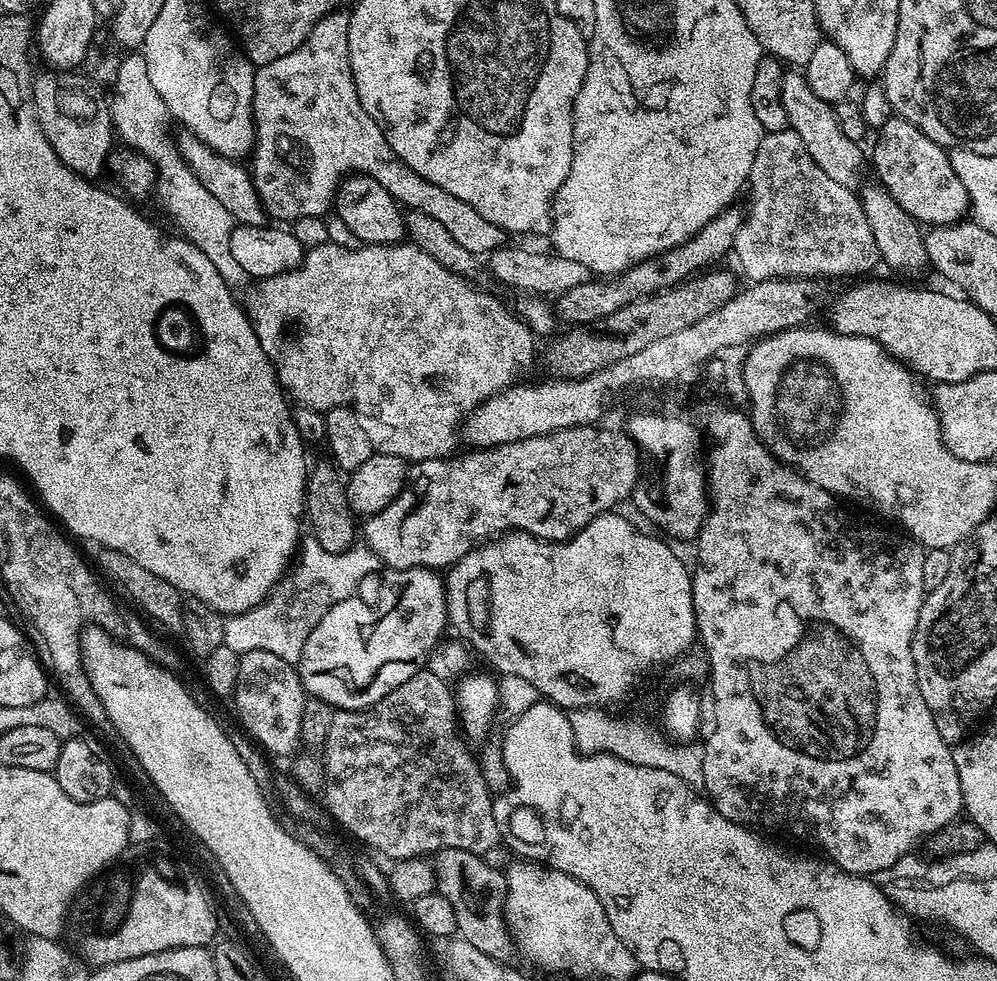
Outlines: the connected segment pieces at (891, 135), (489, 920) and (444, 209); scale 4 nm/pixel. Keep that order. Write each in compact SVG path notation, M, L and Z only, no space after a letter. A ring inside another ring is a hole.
M889 118L875 134L876 145L872 148L872 156L870 152L870 168L876 171L875 179L880 187L892 195L894 202L898 202L898 206L902 206L906 214L910 214L924 226L959 224L969 215L966 186L962 186L962 178L958 178L958 174L954 174L954 166L950 166L949 149L934 142L934 138L926 138L926 134L922 134L922 130L918 130L918 126L914 126L909 120Z
M442 850L431 857L430 863L436 875L436 891L454 906L459 939L470 942L474 950L492 960L508 962L514 956L514 945L508 923L504 921L504 872L486 861L484 856L470 854L470 850Z
M337 10L323 16L314 30L310 30L302 46L282 58L274 58L274 62L259 65L255 73L252 121L256 127L256 147L250 153L250 177L261 206L273 221L291 222L311 216L327 217L341 180L349 174L359 174L374 178L374 182L378 182L378 186L382 186L382 190L389 192L396 203L405 209L434 218L454 237L458 246L470 250L473 256L484 258L495 248L505 247L504 229L482 218L482 214L478 214L474 206L466 206L462 198L446 194L442 186L434 186L434 182L426 182L426 178L410 170L410 166L406 166L406 162L394 154L378 122L366 114L354 86L354 74L350 70L350 15L347 11Z

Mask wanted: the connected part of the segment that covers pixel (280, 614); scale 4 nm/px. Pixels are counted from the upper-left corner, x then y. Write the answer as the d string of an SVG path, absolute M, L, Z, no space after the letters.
M305 539L299 545L290 571L272 587L268 597L258 606L225 619L224 644L239 653L270 650L270 654L278 654L278 658L299 665L302 646L310 638L310 630L318 626L322 614L333 604L357 595L356 587L364 576L381 568L379 558L367 546L353 546L345 552L330 554L316 540Z

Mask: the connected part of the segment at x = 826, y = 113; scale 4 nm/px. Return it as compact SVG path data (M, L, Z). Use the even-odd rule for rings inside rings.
M785 71L782 78L782 104L786 106L788 127L800 135L802 146L810 150L810 158L814 158L814 162L818 162L818 166L822 166L822 170L834 178L834 182L842 182L842 186L855 189L861 183L860 171L866 168L865 153L863 156L860 153L861 145L851 141L840 129L835 107L822 102L822 98L810 90L810 82L806 82L803 71Z

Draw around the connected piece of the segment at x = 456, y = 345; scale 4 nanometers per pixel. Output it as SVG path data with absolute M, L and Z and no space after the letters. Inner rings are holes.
M329 242L317 248L307 249L304 261L291 272L261 280L255 285L256 308L264 316L253 315L251 322L252 327L256 329L256 337L260 339L262 350L274 361L280 387L293 401L296 399L298 403L313 408L317 414L328 412L331 408L353 408L361 418L377 420L392 435L392 440L382 444L383 451L389 452L392 456L400 456L405 462L442 460L451 457L457 451L456 436L458 440L465 416L473 412L483 400L489 400L497 392L513 387L523 377L520 375L523 374L524 368L530 367L532 359L536 356L537 341L524 321L513 315L509 305L507 308L506 305L499 304L490 293L483 292L480 288L471 288L468 284L471 283L465 277L456 276L450 270L446 270L446 266L434 262L430 254L426 254L411 242L366 244L354 248L343 248ZM291 320L300 327L296 332L296 340L287 340L284 337L284 327Z

